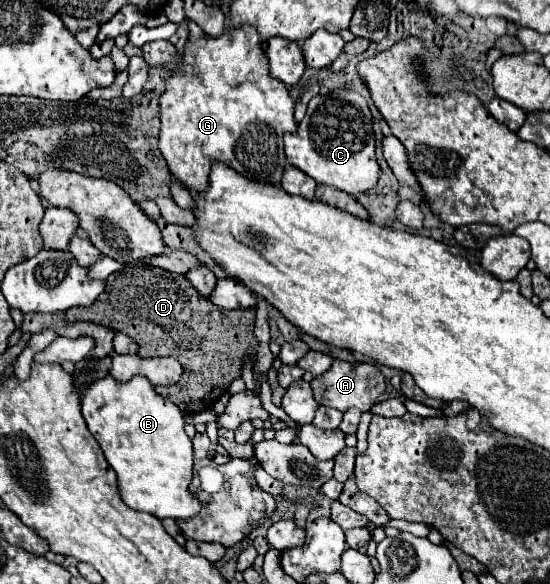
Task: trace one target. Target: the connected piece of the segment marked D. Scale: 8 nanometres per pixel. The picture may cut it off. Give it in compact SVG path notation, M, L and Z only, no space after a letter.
M125 265L121 271L115 271L107 277L105 291L97 297L97 301L89 307L73 307L65 313L67 321L91 321L105 327L113 327L137 341L141 357L175 357L183 365L183 375L177 385L171 387L155 387L155 391L173 401L183 413L199 413L211 409L213 403L229 391L229 385L235 377L241 375L241 361L249 353L257 353L257 339L253 335L253 319L255 309L237 309L237 321L233 321L233 311L221 309L207 299L203 299L185 275L173 275L165 269L151 265Z

